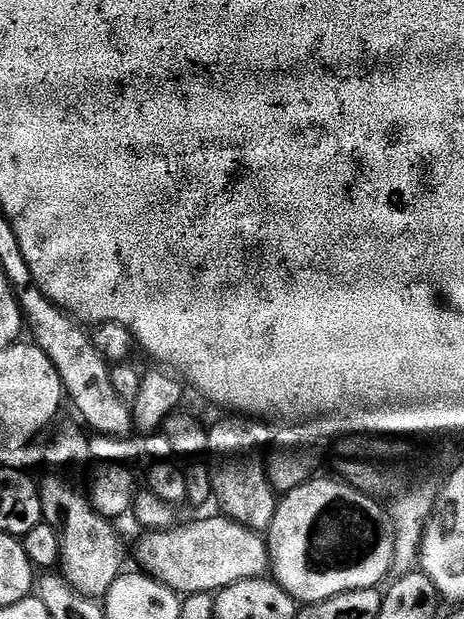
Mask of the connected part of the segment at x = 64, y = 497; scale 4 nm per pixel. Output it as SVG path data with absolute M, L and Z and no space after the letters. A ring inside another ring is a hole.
M48 476L39 481L44 519L56 527L60 535L60 568L65 580L83 596L103 598L110 586L122 574L124 544L109 517L103 516L90 499L87 491L79 492L64 476ZM121 567L121 568L120 568Z

